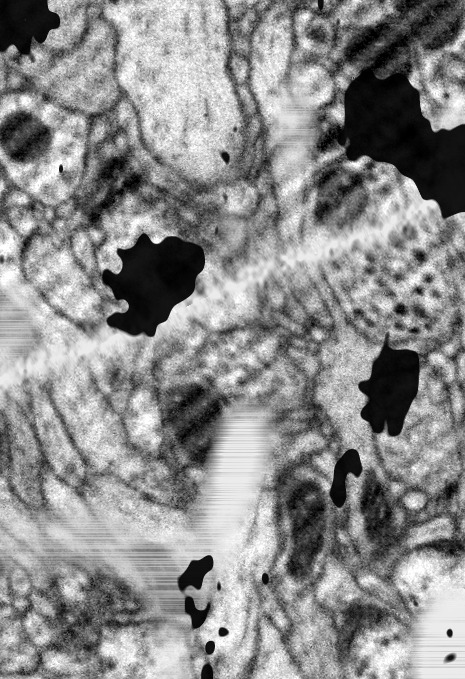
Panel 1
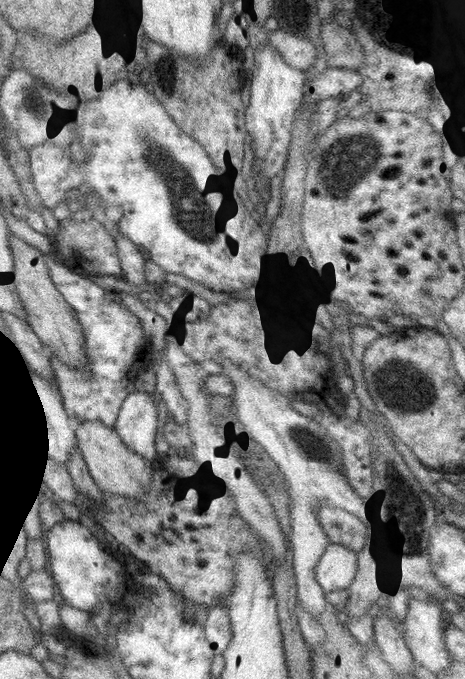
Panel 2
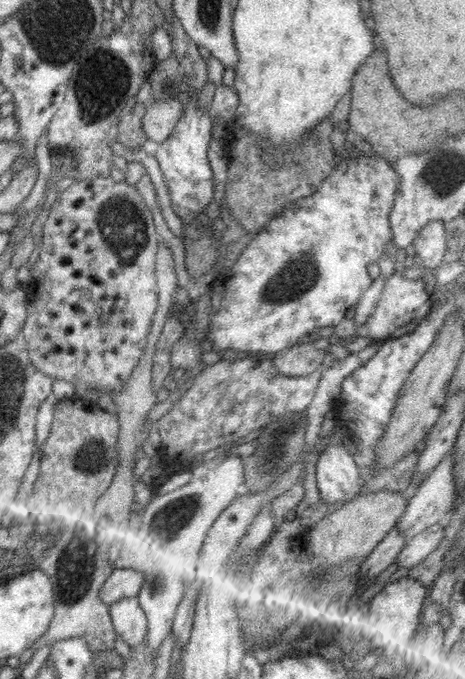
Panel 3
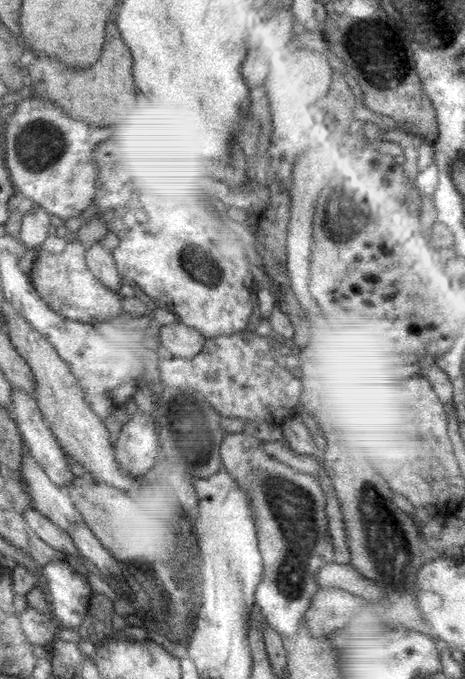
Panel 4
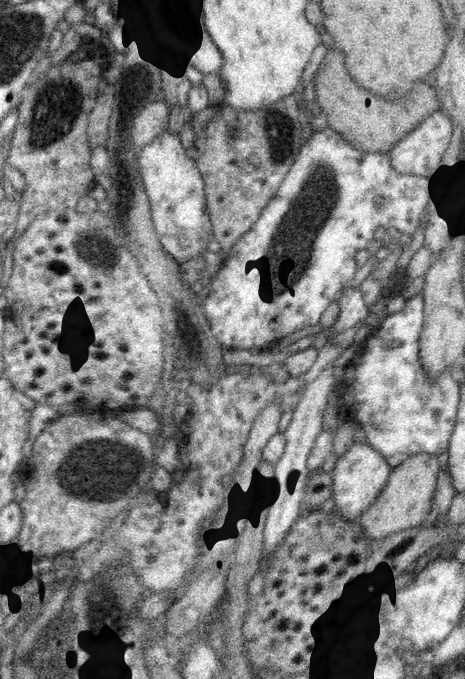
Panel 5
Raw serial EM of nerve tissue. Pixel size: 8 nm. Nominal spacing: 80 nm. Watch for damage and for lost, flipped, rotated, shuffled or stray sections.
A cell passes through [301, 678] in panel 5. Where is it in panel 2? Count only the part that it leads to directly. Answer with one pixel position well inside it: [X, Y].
[218, 629]

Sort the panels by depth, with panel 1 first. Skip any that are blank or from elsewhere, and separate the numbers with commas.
1, 4, 3, 2, 5

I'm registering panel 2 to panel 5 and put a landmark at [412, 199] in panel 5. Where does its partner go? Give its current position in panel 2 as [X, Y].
[45, 165]

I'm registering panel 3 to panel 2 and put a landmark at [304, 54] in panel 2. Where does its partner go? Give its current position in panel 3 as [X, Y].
[158, 128]

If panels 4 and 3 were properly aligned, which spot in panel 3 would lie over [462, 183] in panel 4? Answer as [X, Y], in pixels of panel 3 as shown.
[9, 204]

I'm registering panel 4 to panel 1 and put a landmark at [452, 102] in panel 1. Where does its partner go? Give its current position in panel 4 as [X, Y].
[452, 99]

